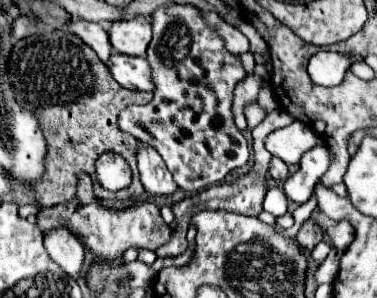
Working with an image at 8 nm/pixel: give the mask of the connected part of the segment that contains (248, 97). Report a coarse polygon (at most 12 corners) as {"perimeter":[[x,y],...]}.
{"perimeter":[[248,75],[234,97],[234,120],[247,128],[244,107],[258,99],[258,89],[268,83],[260,75]]}

